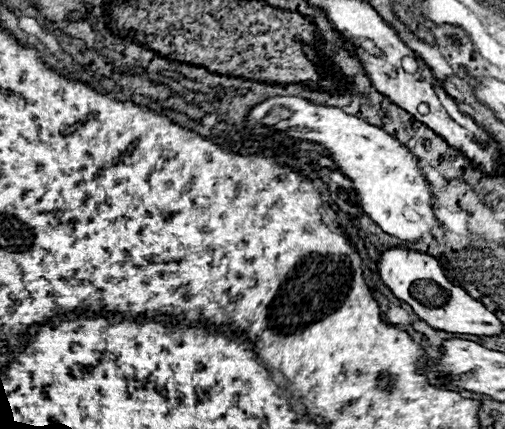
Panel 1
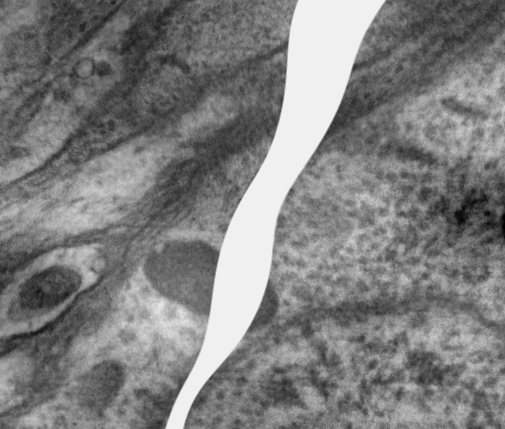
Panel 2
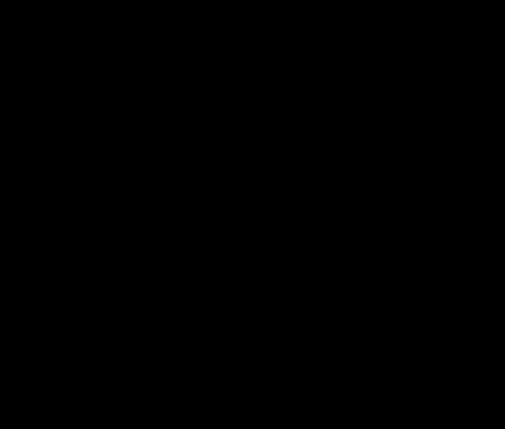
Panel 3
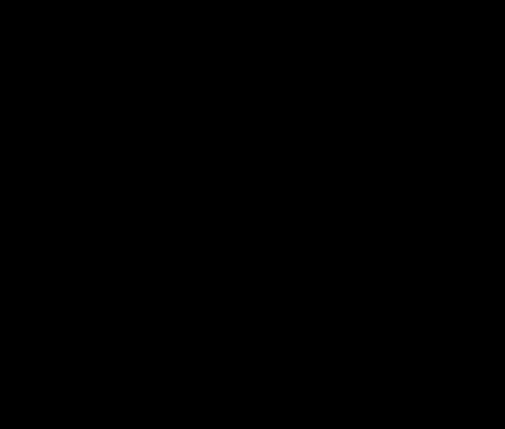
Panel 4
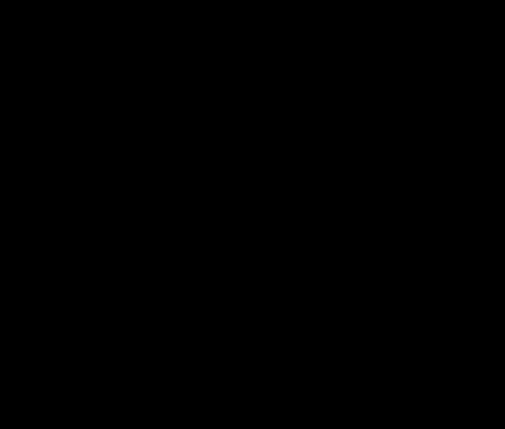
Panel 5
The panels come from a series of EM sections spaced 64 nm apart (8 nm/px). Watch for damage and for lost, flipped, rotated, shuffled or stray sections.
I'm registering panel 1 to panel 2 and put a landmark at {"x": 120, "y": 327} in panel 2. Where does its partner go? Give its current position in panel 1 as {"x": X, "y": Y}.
{"x": 374, "y": 337}

